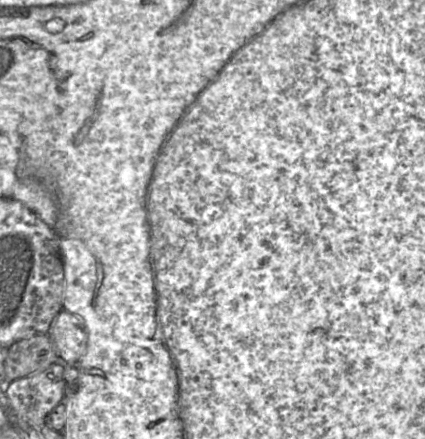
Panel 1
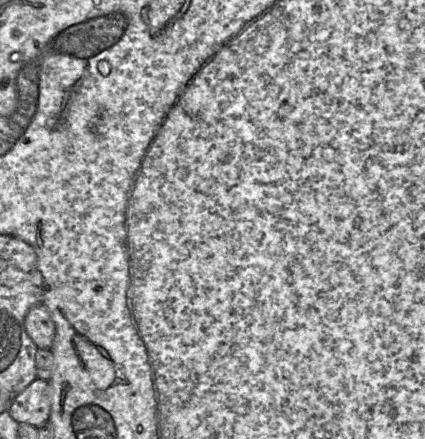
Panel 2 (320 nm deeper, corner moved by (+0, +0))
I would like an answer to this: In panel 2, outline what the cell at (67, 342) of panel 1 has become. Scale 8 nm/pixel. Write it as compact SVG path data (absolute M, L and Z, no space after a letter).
M33 306L26 314L24 328L35 345L41 349L51 349L56 328L46 306Z

